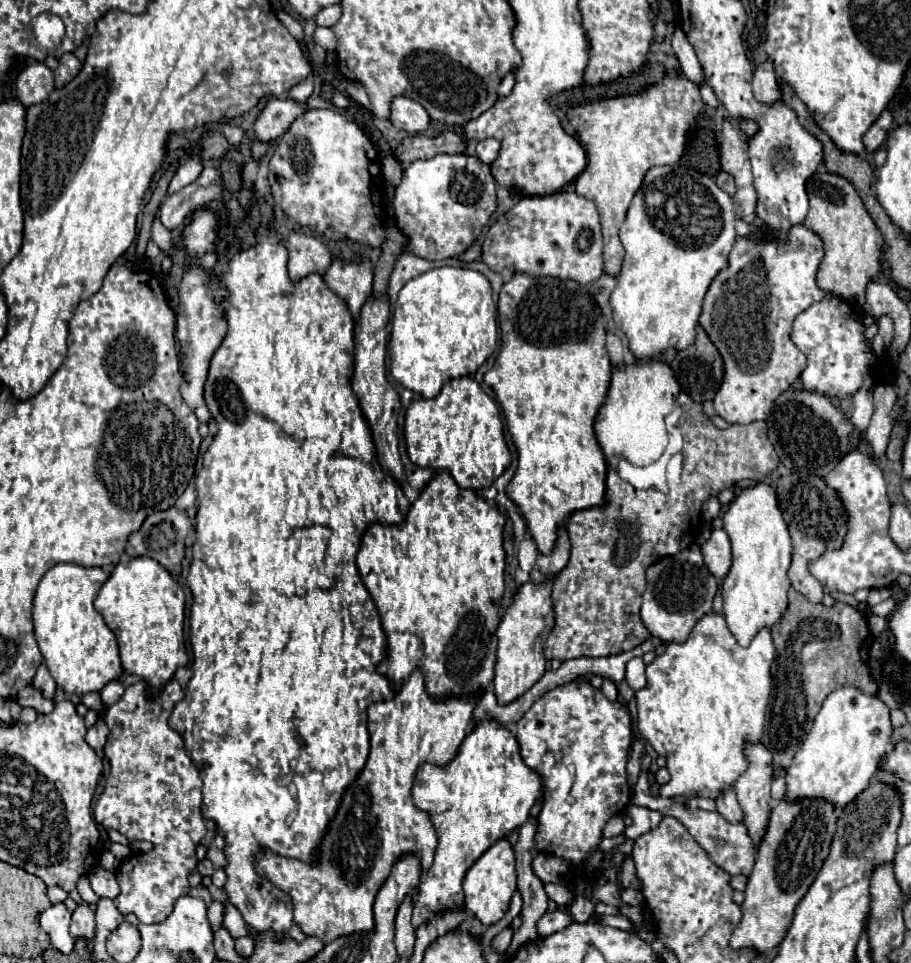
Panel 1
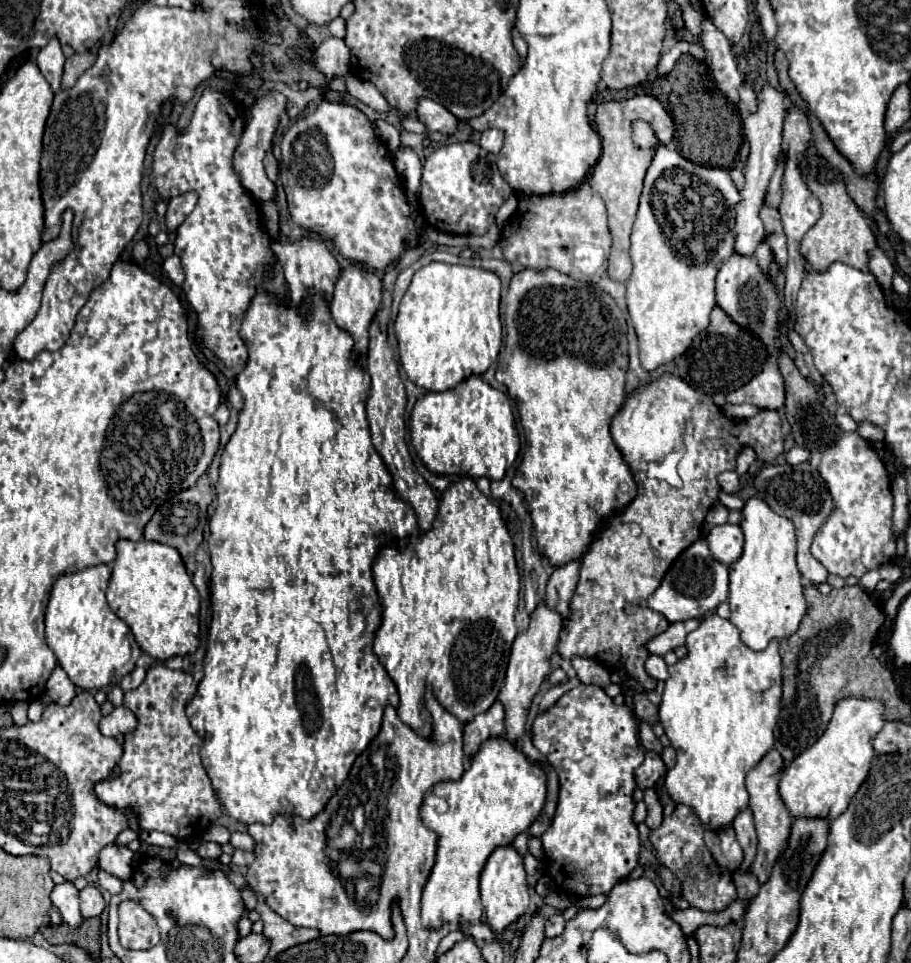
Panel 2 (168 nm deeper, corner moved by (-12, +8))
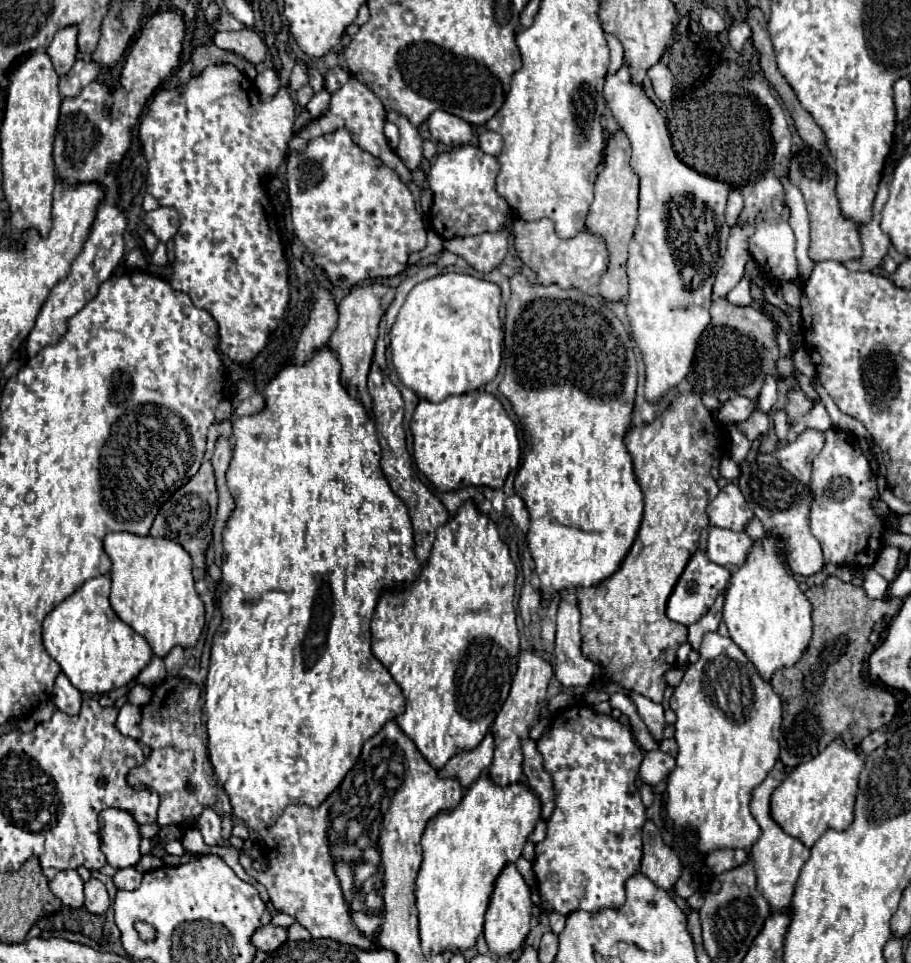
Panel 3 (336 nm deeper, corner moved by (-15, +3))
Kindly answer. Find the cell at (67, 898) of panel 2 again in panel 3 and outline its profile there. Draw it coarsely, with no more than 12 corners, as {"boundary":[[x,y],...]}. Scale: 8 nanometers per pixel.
{"boundary":[[75,870],[59,872],[51,892],[69,908],[83,906],[83,880]]}

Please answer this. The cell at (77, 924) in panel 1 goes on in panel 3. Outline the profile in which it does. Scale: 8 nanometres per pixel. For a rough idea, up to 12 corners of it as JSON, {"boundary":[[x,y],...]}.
{"boundary":[[95,878],[85,882],[85,910],[105,914],[111,900]]}

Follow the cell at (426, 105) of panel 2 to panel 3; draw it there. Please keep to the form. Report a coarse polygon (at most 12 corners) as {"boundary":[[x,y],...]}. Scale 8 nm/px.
{"boundary":[[443,110],[429,120],[431,138],[445,146],[469,144],[471,126]]}

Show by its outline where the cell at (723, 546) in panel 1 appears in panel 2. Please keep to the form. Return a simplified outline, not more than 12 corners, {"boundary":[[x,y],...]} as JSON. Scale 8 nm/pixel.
{"boundary":[[716,525],[708,533],[712,557],[732,565],[742,555],[740,525]]}

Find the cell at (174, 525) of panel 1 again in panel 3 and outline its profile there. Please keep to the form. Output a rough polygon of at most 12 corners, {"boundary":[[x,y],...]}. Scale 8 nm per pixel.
{"boundary":[[211,460],[159,510],[151,536],[181,544],[205,576],[217,488]]}

